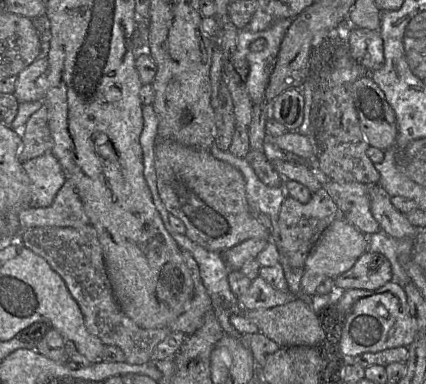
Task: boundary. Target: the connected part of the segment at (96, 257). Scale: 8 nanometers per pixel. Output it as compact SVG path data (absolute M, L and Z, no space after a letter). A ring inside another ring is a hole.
M36 227L24 230L18 235L17 243L42 257L63 279L71 296L79 305L87 330L99 338L105 346L115 346L122 350L125 362L131 365L147 364L155 347L172 332L193 334L204 323L204 316L212 307L212 302L200 276L199 268L192 255L181 249L182 255L194 284L191 299L184 311L168 326L144 329L135 324L119 307L107 275L102 247L94 227Z

